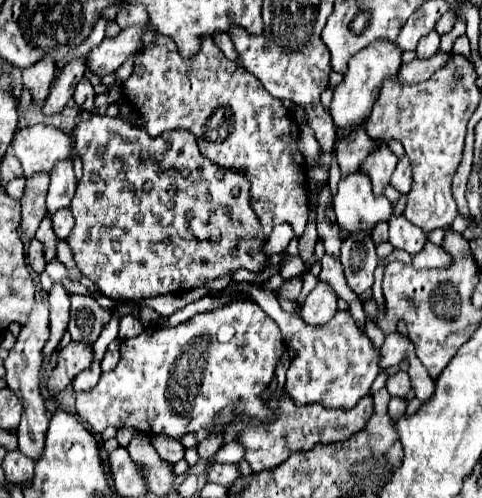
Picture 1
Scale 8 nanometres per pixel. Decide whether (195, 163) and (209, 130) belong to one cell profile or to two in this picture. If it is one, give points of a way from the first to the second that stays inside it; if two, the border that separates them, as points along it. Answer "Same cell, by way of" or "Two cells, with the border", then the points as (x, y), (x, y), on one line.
Two cells, with the border (180, 129), (193, 133), (201, 154), (215, 162), (216, 165), (224, 168)

